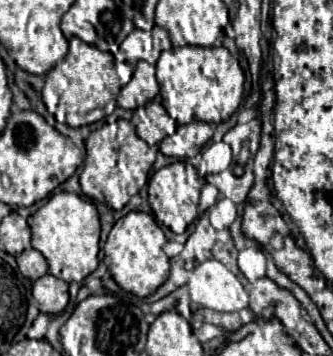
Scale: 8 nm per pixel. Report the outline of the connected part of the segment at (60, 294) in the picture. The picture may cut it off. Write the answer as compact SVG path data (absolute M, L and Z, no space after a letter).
M46 273L32 285L32 295L46 315L58 315L68 305L68 283Z

